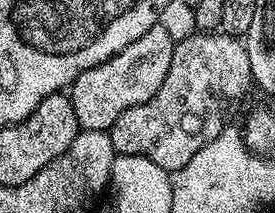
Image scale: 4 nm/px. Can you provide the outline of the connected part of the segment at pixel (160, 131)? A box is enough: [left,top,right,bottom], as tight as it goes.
[109,30,253,174]

